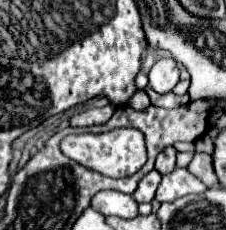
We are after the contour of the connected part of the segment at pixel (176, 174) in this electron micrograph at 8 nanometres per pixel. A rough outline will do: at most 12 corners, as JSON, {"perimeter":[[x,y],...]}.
{"perimeter":[[176,167],[162,177],[156,199],[166,203],[206,185],[188,169]]}

